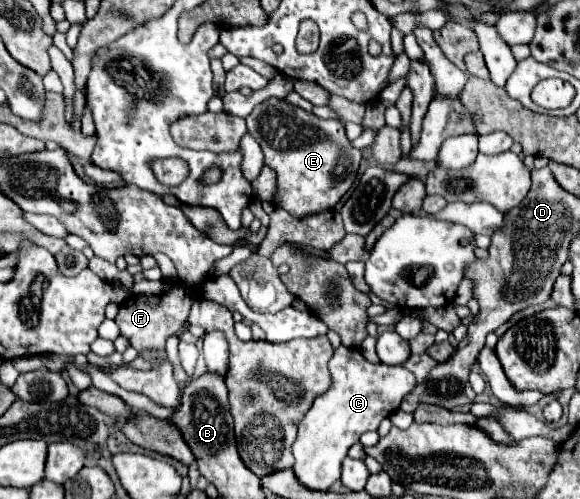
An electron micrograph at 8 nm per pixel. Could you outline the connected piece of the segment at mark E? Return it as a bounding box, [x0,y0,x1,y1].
[246,98,362,218]

